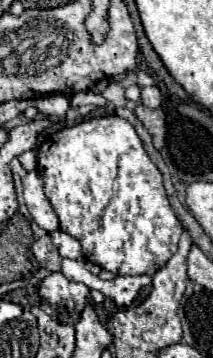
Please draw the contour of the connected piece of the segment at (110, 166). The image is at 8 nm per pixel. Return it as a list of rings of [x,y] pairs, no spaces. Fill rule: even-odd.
[[[112,114],[54,132],[38,148],[36,170],[44,180],[44,192],[60,218],[60,230],[72,234],[80,242],[88,262],[98,264],[116,276],[154,276],[176,254],[182,224],[170,208],[160,170],[148,158],[140,136],[128,120]]]

